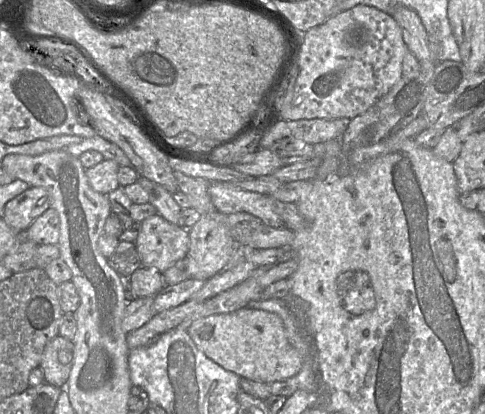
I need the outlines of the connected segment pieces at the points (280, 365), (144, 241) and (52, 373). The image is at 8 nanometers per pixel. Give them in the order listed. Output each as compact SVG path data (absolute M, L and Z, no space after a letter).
M243 307L197 319L187 332L208 358L240 377L269 384L287 380L302 368L302 356L289 342L284 323L276 313Z
M159 213L141 222L135 241L142 266L155 267L161 273L187 255L189 243L188 229L167 221Z
M59 334L52 338L46 344L39 365L39 367L42 369L44 373L45 383L51 384L56 387L65 388L73 363L73 353L74 353L73 341Z

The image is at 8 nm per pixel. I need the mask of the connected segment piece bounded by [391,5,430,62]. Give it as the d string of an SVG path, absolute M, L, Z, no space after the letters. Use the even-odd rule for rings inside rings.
M397 5L391 17L402 31L403 41L407 49L421 62L430 59L430 43L428 34L417 13L403 5Z

